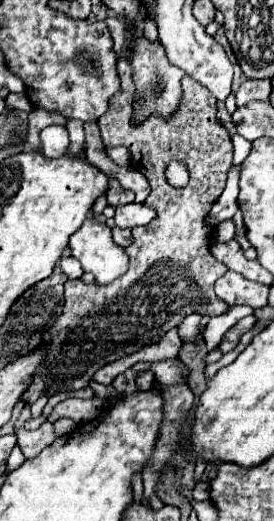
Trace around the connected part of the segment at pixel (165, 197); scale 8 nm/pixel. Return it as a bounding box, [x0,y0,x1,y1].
[20,47,232,405]

